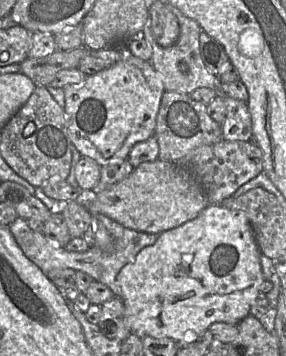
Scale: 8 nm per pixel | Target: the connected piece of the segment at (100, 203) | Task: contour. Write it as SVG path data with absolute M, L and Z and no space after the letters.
M157 159L139 164L129 176L98 193L85 207L93 216L104 214L126 228L160 234L194 219L208 205L205 191L189 172Z

